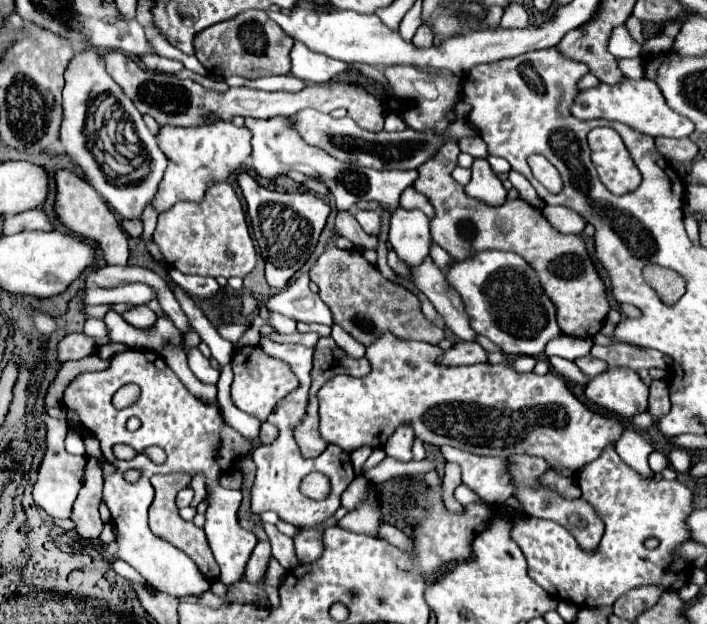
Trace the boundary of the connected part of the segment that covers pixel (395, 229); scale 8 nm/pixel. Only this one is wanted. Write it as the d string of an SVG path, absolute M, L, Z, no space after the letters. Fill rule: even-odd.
M397 207L397 211L391 215L389 243L399 259L403 259L409 267L419 265L429 255L429 243L433 243L425 213L419 209L407 211Z

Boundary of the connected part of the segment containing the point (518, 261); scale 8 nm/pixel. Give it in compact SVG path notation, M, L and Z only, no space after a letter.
M479 251L469 259L455 261L445 269L445 279L459 291L473 331L485 335L501 347L505 355L537 357L545 345L561 335L557 327L557 311L545 295L537 273L525 259L509 251Z

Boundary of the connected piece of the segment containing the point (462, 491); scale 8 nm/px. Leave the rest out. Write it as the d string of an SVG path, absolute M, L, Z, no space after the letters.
M459 485L457 489L455 489L455 497L457 497L457 501L461 501L463 505L469 505L469 503L485 503L487 507L493 507L491 503L487 503L485 499L481 499L477 493L473 493L467 485Z

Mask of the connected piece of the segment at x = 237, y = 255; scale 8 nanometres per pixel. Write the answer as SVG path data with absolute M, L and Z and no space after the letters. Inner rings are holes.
M215 183L209 187L201 203L175 203L169 211L159 213L153 239L161 247L169 267L185 275L245 277L257 265L257 253L241 201L229 183Z

